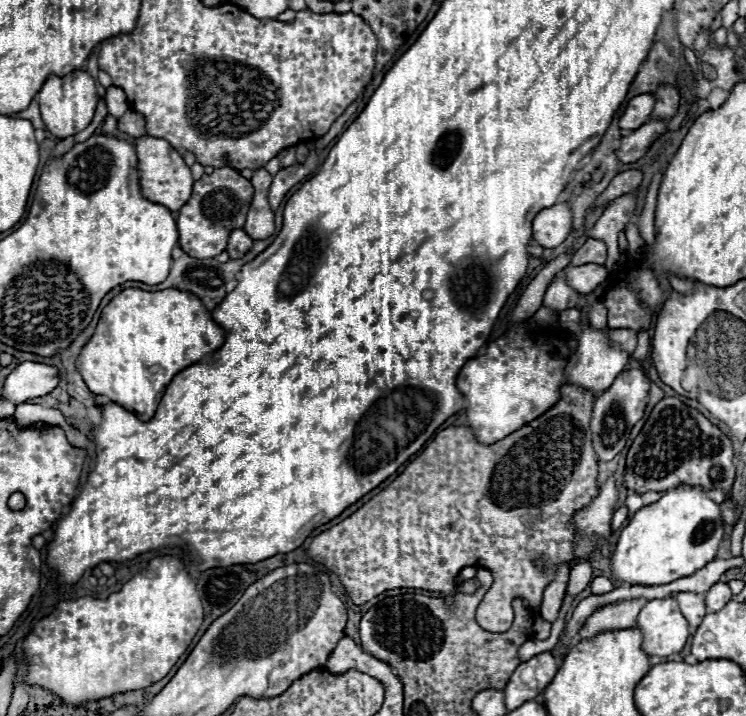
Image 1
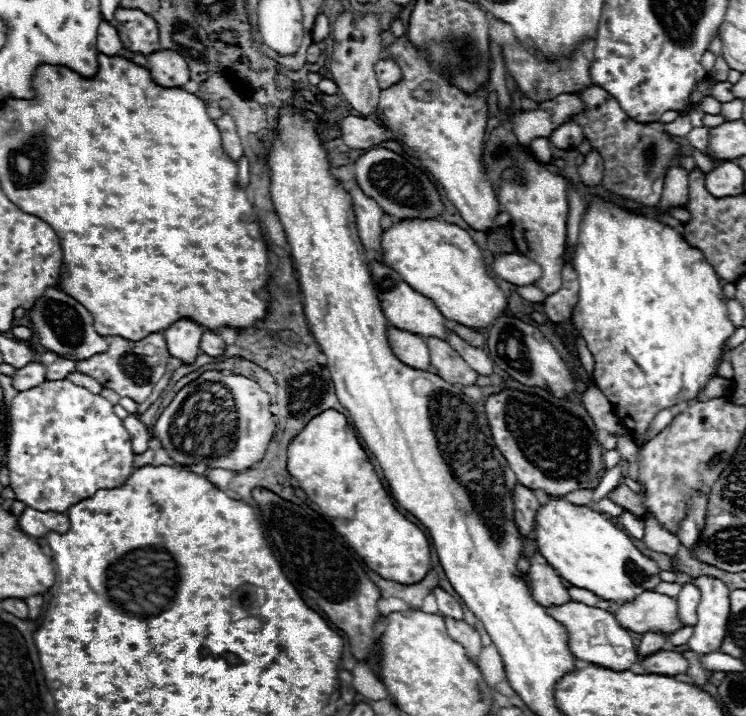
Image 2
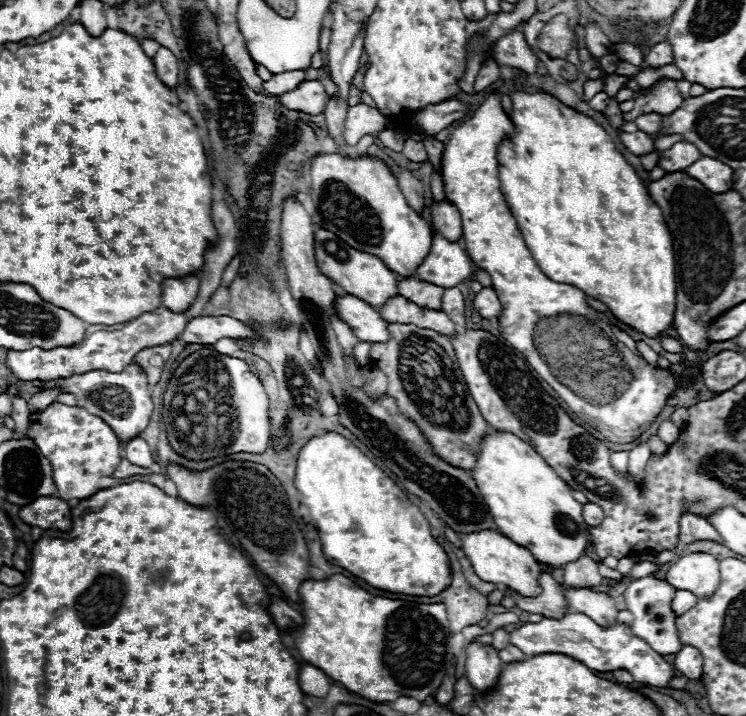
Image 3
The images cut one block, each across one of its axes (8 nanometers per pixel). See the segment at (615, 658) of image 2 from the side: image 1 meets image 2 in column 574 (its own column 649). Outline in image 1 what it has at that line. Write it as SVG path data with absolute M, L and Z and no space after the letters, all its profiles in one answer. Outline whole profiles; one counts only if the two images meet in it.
M674 598L650 600L638 614L636 628L642 632L642 650L648 656L670 656L682 652L690 632Z

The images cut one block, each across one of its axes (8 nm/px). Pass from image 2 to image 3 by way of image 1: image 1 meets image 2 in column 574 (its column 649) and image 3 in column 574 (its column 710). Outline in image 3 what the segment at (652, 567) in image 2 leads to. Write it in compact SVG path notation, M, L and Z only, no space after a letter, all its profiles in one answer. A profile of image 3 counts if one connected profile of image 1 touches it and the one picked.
M488 432L480 442L476 466L470 470L470 476L476 480L498 530L528 548L536 560L562 568L582 556L588 546L588 526L582 520L582 504L572 498L572 488L556 476L528 442L512 432Z

